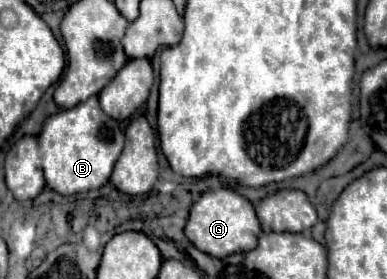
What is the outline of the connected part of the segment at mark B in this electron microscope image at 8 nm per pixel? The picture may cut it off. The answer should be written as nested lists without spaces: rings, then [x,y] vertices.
[[[97,95],[89,97],[87,101],[71,109],[61,109],[45,121],[43,131],[39,133],[39,147],[47,187],[61,195],[75,195],[99,189],[109,181],[115,161],[123,151],[123,143],[123,131],[119,129],[115,119],[103,113]]]

